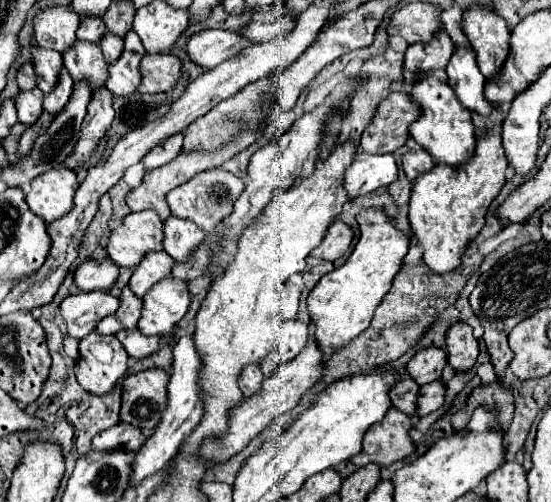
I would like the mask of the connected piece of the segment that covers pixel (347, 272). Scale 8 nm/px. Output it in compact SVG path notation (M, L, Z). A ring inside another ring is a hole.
M381 208L361 210L357 214L359 222L359 240L353 248L353 254L343 266L325 274L319 284L311 290L307 298L307 308L311 322L315 324L315 340L325 348L343 348L355 336L359 336L371 322L375 308L391 290L395 274L403 266L403 258L409 250L409 236L391 224L387 214Z

